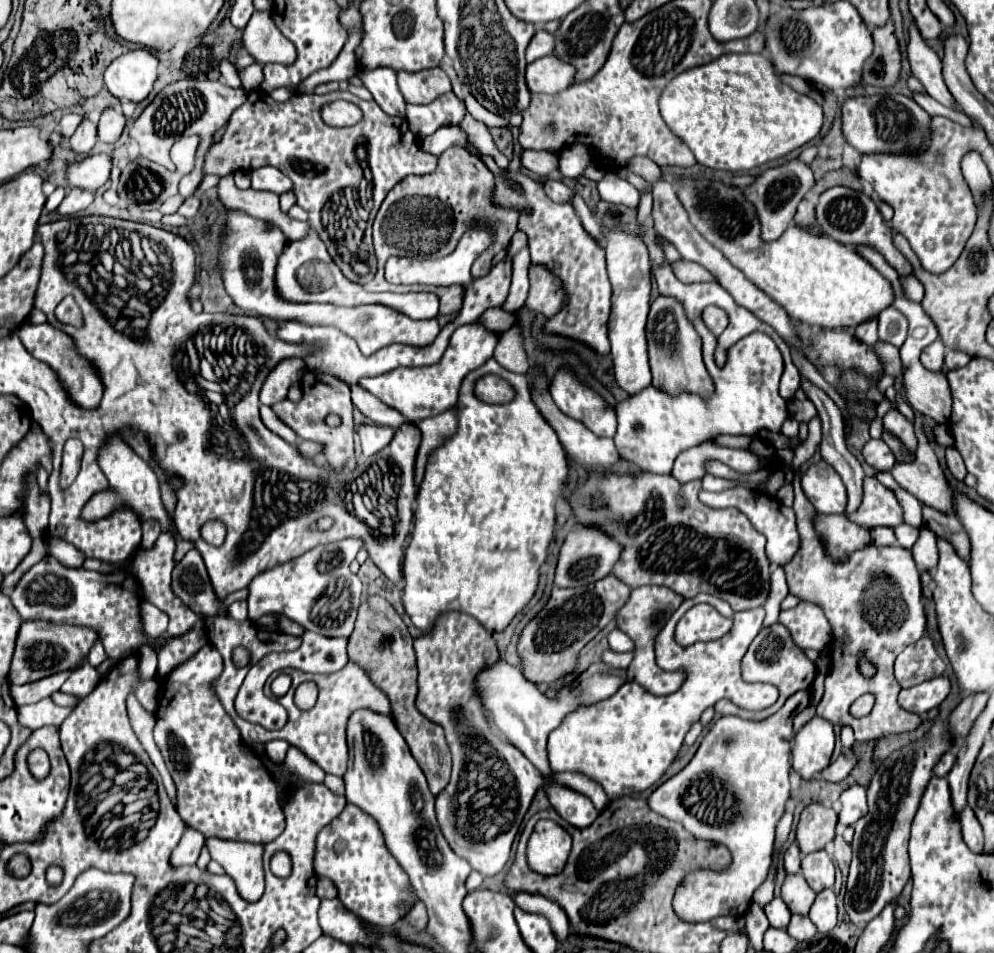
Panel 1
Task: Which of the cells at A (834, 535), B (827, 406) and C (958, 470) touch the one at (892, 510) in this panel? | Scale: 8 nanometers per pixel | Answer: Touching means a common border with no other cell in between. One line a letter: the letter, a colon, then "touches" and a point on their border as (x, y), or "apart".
A: touches (856, 523)
B: touches (861, 496)
C: apart

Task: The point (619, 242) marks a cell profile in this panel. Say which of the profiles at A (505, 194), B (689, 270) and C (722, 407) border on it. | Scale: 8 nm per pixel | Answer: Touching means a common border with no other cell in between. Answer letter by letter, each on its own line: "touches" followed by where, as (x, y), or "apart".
A: touches (611, 299)
B: apart
C: touches (641, 391)

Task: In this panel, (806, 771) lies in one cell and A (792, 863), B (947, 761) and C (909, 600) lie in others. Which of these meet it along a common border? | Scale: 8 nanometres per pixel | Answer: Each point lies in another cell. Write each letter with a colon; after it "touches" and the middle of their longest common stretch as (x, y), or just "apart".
A: apart
B: apart
C: touches (825, 719)

